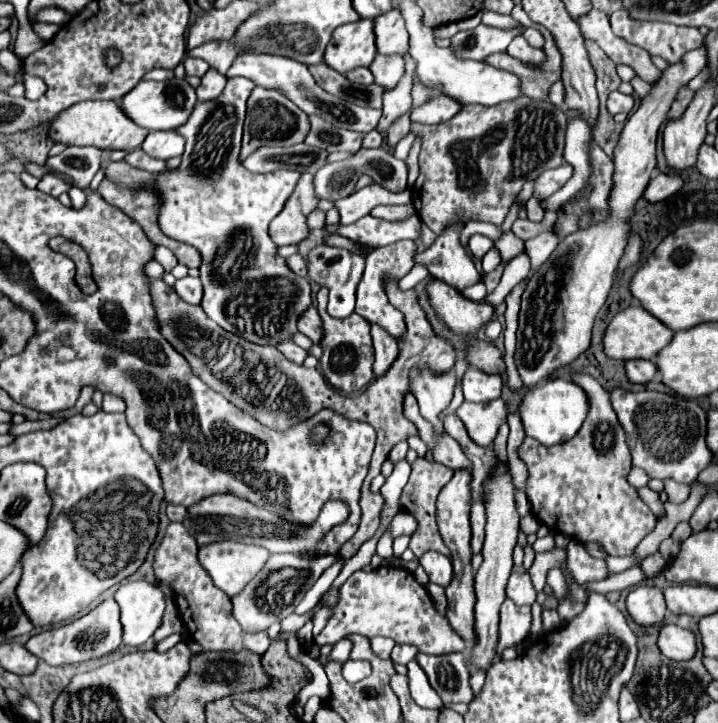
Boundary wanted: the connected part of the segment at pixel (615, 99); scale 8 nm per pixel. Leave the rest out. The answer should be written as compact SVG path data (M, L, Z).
M615 90L615 92L609 94L607 110L609 110L611 114L617 114L617 112L629 112L629 110L633 108L633 104L635 104L635 98L633 98L633 96L625 96L625 94L621 94L619 90Z

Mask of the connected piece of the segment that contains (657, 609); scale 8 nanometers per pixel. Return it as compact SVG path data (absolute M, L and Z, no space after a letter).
M653 586L633 588L627 596L625 606L627 606L629 616L641 626L661 624L663 616L665 616L665 610L667 610L661 590L653 588Z

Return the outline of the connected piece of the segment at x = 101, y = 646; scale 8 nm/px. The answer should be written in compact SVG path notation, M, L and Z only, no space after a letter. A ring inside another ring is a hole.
M113 598L103 600L95 610L85 614L79 620L73 620L71 624L65 624L55 630L47 630L41 634L35 634L29 638L25 648L31 650L37 658L45 660L51 666L65 666L65 664L77 664L91 658L101 658L115 650L121 644L121 622L119 622L119 606Z

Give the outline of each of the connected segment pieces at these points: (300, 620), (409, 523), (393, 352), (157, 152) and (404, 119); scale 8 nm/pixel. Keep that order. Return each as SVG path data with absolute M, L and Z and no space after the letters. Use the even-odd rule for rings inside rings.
M291 614L291 616L287 616L287 618L281 620L281 632L283 632L283 630L285 630L285 632L295 632L295 630L299 630L307 620L309 620L309 614L303 614L303 616Z
M399 512L399 514L391 520L391 524L387 526L385 532L389 532L393 538L397 538L397 536L401 536L401 534L413 534L415 528L417 528L415 518L413 518L411 514L407 514L407 512Z
M371 326L371 336L373 336L373 348L375 348L373 374L375 374L375 378L381 378L391 368L391 364L397 360L399 346L379 326Z
M165 130L165 132L149 132L143 146L141 146L149 156L153 158L163 158L169 160L173 156L181 156L183 148L185 148L185 140L183 136L179 136L173 130Z
M405 114L405 116L401 116L401 118L391 126L391 132L389 132L387 142L395 146L395 144L409 132L409 128L411 128L411 120L409 120L409 114Z

